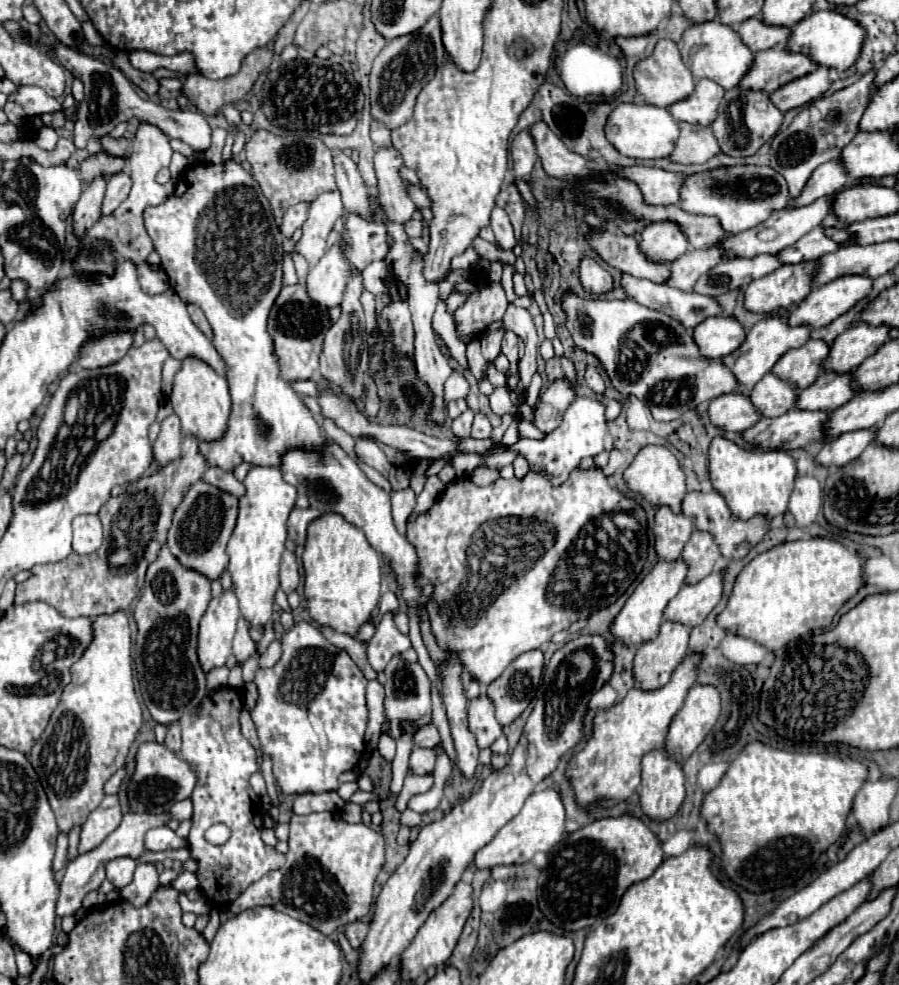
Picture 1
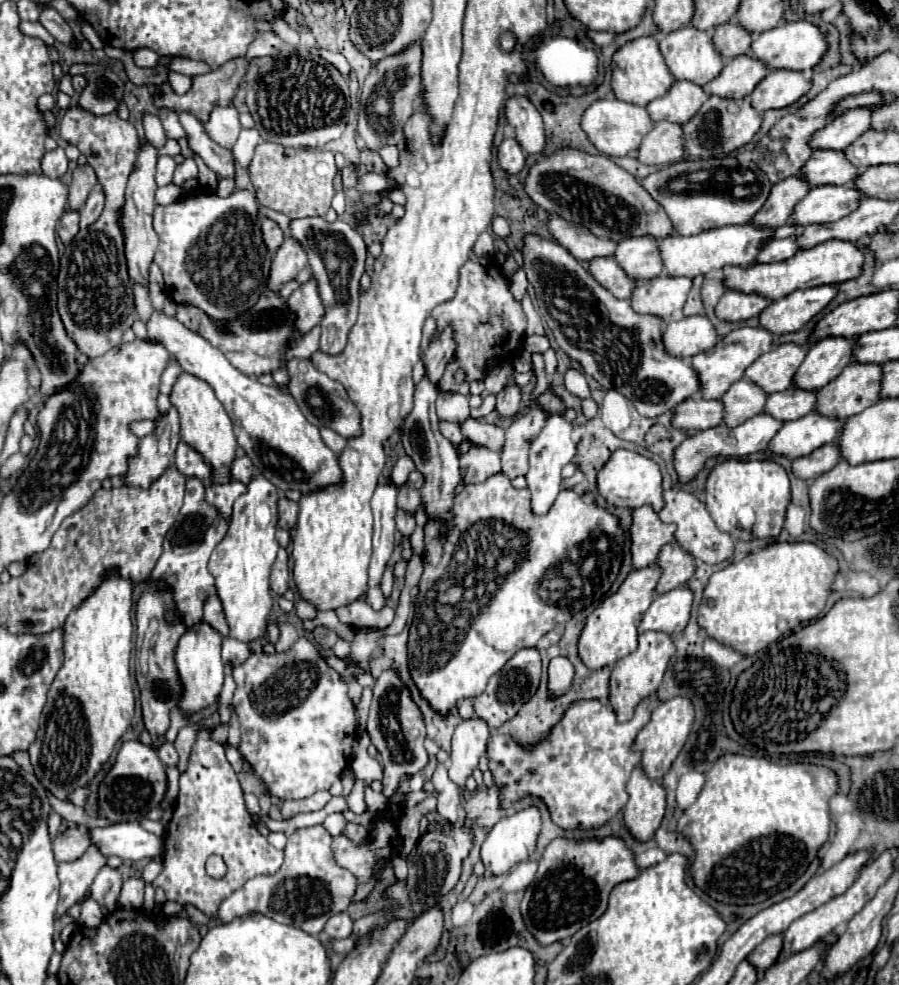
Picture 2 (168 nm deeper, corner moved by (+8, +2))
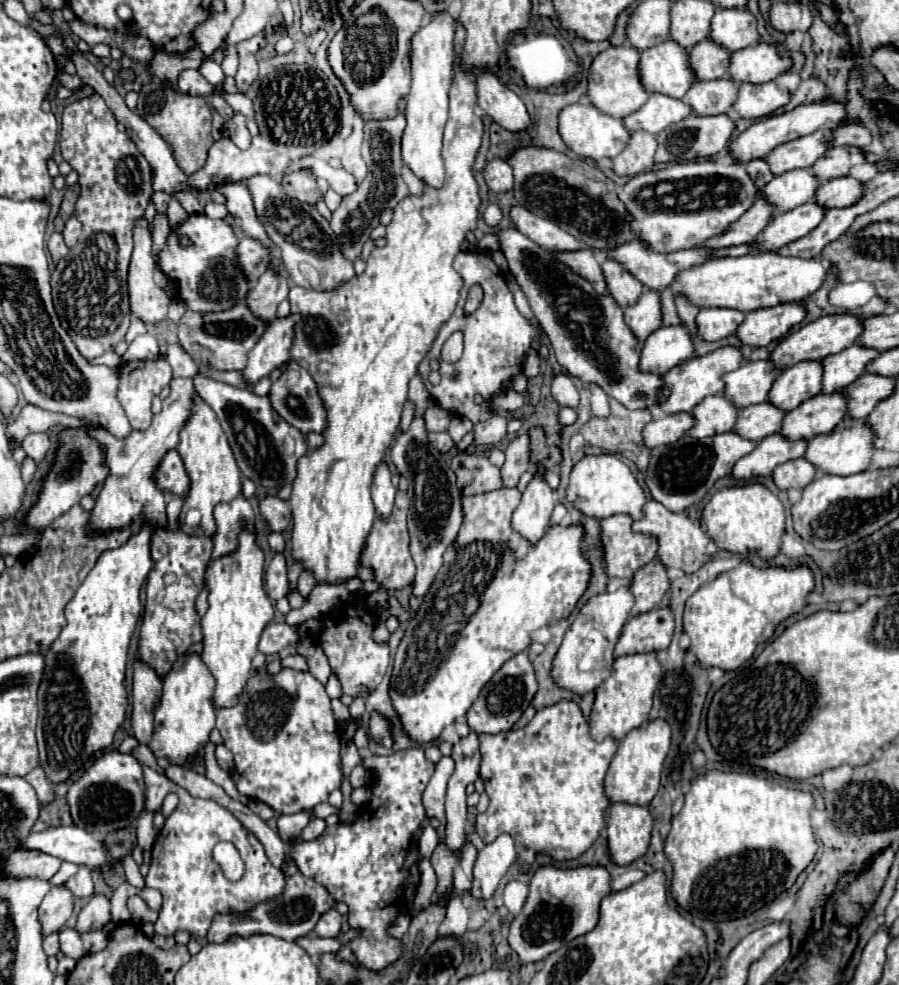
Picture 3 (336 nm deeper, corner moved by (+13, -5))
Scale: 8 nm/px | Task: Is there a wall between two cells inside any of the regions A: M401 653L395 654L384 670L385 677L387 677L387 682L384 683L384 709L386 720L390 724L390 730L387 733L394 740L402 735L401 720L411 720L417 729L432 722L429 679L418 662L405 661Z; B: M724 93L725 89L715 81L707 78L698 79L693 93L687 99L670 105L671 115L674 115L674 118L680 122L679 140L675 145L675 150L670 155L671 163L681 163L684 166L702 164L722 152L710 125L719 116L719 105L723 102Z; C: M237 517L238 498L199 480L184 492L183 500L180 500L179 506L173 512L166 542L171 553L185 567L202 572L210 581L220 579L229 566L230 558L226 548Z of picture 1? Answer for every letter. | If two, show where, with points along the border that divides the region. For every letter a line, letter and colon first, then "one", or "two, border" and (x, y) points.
A: one
B: two, border (680, 122), (685, 121), (709, 126)
C: one

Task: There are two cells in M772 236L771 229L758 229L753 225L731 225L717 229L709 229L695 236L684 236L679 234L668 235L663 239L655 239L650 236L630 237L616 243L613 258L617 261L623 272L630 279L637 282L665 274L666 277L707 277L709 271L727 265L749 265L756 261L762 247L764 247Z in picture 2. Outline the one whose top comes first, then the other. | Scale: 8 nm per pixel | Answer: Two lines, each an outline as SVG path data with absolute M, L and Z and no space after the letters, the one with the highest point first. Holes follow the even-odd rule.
M731 225L717 229L709 229L695 236L684 236L679 234L668 235L657 240L660 260L663 261L664 274L666 277L707 277L709 271L727 265L749 265L756 261L762 247L764 247L772 236L771 229L758 229L753 225Z
M650 236L630 237L616 243L613 258L623 272L637 282L655 279L664 272L657 239Z

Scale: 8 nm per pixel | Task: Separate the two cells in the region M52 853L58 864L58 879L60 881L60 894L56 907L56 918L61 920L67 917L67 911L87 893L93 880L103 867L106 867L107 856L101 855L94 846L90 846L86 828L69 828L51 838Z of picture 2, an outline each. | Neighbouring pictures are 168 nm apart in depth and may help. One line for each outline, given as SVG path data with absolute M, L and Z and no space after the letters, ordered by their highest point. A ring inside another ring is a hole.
M69 828L51 838L54 859L60 862L76 861L90 847L86 828Z
M90 846L76 861L58 864L60 894L56 907L57 920L61 920L61 915L63 918L67 917L67 911L81 902L99 870L106 867L107 859L107 856L101 855L94 846Z

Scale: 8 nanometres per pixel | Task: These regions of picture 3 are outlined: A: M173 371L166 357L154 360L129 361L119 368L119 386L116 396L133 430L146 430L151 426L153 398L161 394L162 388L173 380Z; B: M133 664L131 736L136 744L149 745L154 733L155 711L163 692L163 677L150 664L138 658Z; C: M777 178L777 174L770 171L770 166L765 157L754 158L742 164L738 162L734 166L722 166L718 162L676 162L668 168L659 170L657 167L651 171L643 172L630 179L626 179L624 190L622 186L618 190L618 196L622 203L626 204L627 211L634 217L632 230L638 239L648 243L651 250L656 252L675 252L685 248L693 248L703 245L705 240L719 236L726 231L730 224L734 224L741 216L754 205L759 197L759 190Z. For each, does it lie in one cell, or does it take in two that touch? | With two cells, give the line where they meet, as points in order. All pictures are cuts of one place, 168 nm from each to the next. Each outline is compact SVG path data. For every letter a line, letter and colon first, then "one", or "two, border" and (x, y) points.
A: one
B: one
C: two, border (744, 164), (749, 177), (759, 189)

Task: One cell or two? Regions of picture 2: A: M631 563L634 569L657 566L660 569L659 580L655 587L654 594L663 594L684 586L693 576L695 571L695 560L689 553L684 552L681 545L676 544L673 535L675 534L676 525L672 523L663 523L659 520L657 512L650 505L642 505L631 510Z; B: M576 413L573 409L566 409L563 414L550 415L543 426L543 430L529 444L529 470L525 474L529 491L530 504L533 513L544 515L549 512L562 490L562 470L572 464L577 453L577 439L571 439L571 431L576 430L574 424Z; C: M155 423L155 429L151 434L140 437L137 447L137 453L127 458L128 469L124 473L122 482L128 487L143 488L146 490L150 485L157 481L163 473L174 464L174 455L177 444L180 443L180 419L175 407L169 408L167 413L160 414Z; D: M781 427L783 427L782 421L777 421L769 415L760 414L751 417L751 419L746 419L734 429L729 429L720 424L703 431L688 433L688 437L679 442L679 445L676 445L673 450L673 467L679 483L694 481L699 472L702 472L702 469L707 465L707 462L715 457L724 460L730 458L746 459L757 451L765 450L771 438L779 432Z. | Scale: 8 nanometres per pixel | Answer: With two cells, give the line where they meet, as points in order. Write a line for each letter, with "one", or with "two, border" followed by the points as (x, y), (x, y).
A: two, border (673, 541), (667, 542), (658, 551), (655, 565)
B: one
C: one
D: one

